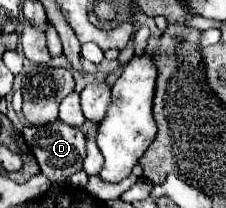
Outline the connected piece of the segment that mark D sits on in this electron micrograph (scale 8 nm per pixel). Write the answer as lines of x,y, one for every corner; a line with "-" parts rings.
55,120
45,126
25,126
21,132
23,132
23,138
29,144
31,152
35,154
35,158
41,166
41,172
51,182
67,180
71,174
83,170
83,158
87,154
87,148
85,148
87,140
85,140
85,134
81,128
73,128
73,126
63,124
61,120

